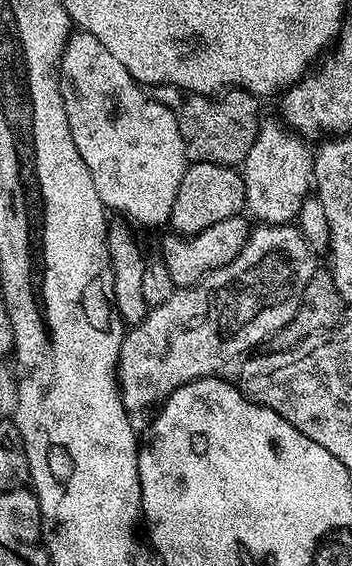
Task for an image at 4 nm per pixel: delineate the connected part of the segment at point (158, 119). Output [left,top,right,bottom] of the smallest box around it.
[58,29,188,227]

